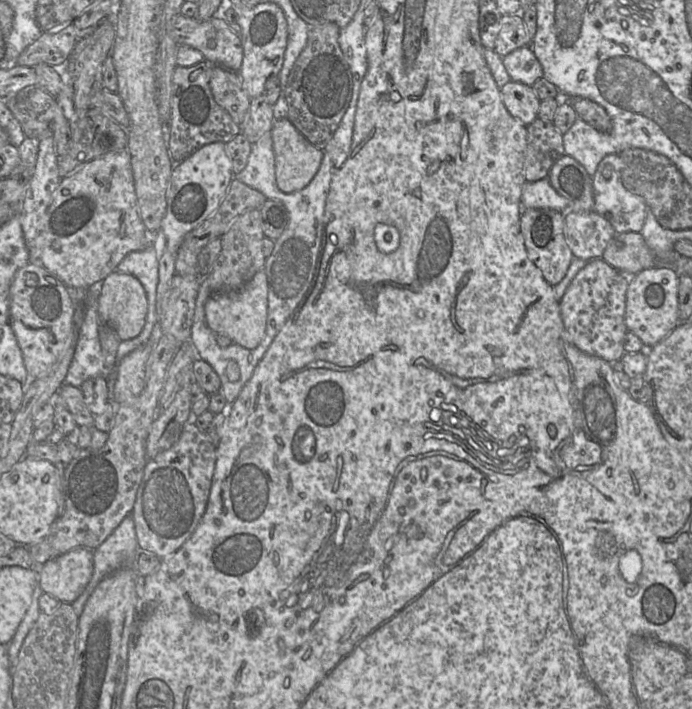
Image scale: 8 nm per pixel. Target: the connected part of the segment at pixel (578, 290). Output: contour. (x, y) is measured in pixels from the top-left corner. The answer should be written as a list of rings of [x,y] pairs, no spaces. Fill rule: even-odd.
[[[602,258],[588,261],[576,274],[560,300],[560,313],[570,342],[580,351],[607,362],[625,355],[626,296],[629,276],[611,267]]]

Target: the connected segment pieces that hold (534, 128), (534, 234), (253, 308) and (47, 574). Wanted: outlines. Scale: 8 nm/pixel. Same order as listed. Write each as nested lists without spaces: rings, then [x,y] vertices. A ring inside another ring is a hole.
[[[536,118],[527,126],[524,163],[524,178],[527,182],[547,179],[551,167],[563,155],[563,136],[553,123]]]
[[[526,209],[522,211],[520,217],[520,230],[527,256],[553,287],[563,280],[574,259],[565,239],[564,214],[550,209]]]
[[[264,269],[257,272],[241,289],[216,293],[205,303],[205,320],[215,334],[222,334],[247,349],[256,348],[265,336],[268,314],[268,282]]]
[[[75,548],[38,566],[38,586],[60,602],[71,604],[85,590],[93,570],[93,550]]]

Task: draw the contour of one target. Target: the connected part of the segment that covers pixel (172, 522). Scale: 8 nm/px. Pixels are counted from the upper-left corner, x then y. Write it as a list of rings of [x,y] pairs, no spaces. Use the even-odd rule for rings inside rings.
[[[187,421],[172,447],[147,460],[131,512],[139,550],[153,552],[161,559],[176,552],[191,537],[207,508],[216,450],[210,437]]]

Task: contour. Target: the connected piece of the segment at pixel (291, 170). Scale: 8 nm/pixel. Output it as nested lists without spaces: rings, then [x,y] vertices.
[[[287,118],[275,120],[271,135],[277,187],[284,193],[304,189],[321,166],[323,150],[307,142]]]

